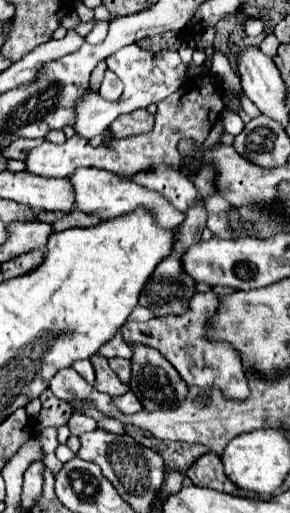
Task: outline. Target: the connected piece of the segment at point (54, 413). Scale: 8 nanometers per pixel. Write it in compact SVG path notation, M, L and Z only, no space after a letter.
M46 389L44 395L40 395L40 401L42 401L42 411L40 411L38 423L36 423L38 429L62 427L62 425L68 423L70 415L74 413L74 409L68 403L56 399L50 389Z

